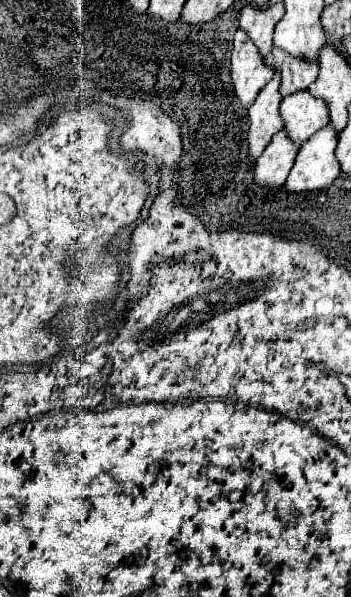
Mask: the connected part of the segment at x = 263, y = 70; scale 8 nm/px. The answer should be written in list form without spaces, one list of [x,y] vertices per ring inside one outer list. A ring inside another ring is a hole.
[[[237,30],[231,56],[231,78],[237,101],[248,109],[259,90],[273,78],[275,70],[263,60],[259,48],[251,42],[245,30]]]

